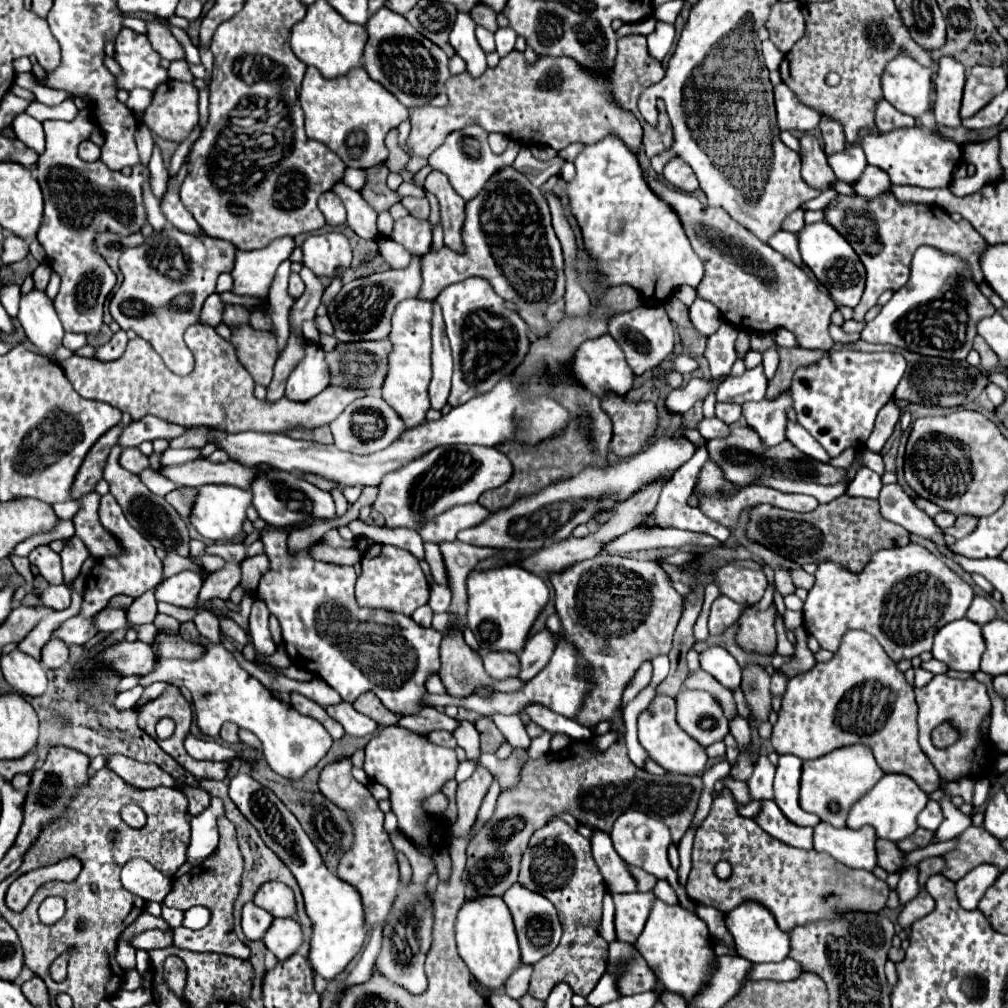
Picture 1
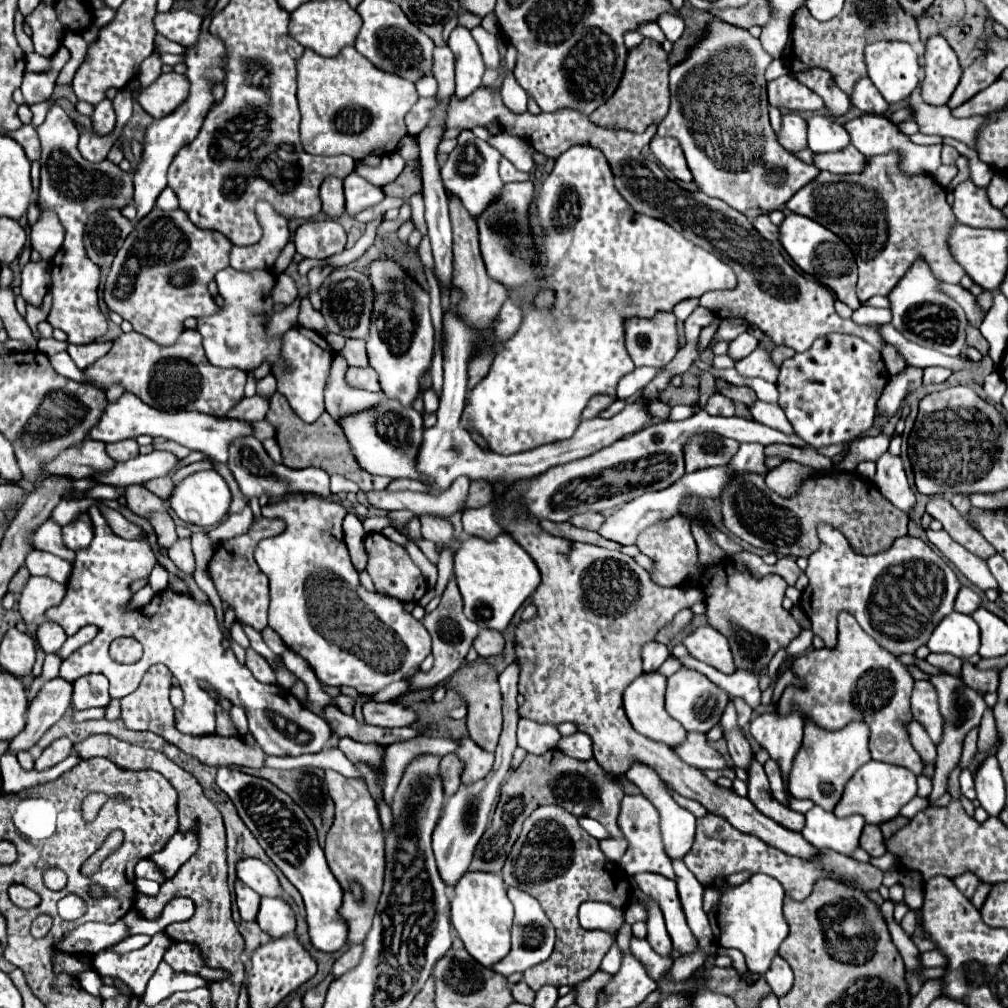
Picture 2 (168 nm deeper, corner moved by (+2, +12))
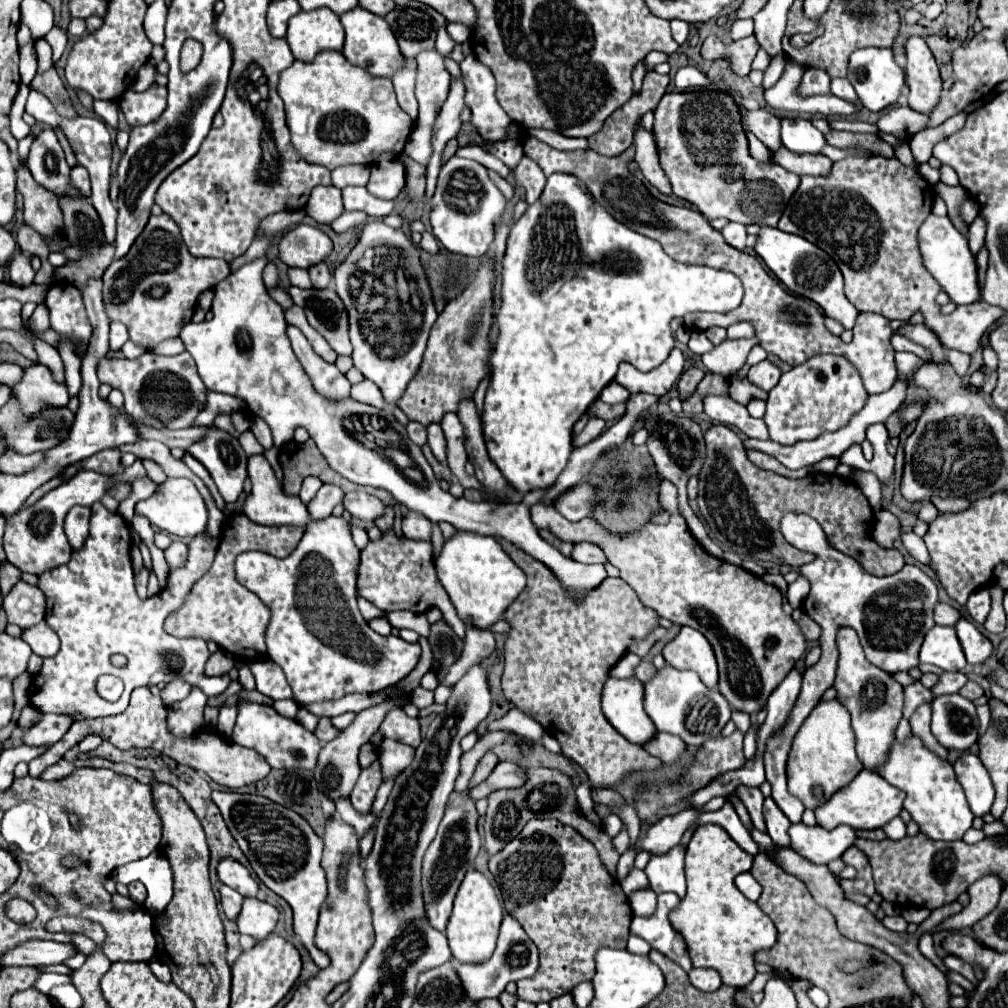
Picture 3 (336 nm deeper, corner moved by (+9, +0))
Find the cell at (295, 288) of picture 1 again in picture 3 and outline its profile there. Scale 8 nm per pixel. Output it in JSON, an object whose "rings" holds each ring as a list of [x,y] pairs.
{"rings":[[[288,326],[288,338],[292,342],[292,348],[294,348],[294,354],[296,358],[300,360],[300,364],[304,366],[306,374],[310,376],[310,380],[314,382],[314,388],[328,396],[328,398],[348,398],[348,380],[344,374],[340,374],[340,370],[334,366],[334,364],[328,364],[324,362],[314,350],[312,346],[308,344],[306,336],[294,328],[294,326]]]}

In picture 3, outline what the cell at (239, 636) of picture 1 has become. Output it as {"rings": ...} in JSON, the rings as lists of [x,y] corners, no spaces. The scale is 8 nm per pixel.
{"rings":[[[367,742],[364,744],[364,746],[361,746],[359,751],[359,764],[361,769],[367,768],[374,762],[378,756],[376,753],[378,753],[375,746],[370,742]]]}

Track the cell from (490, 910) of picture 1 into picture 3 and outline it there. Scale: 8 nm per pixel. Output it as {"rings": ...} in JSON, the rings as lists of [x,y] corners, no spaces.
{"rings":[[[470,870],[466,878],[460,884],[460,890],[454,900],[452,918],[446,928],[446,936],[450,942],[450,950],[458,962],[484,962],[492,956],[492,950],[496,948],[498,928],[504,916],[504,908],[490,884],[490,880],[478,872]]]}

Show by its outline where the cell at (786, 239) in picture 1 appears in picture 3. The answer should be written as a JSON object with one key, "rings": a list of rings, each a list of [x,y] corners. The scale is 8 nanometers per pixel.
{"rings":[[[728,222],[722,230],[722,236],[724,240],[732,246],[732,248],[738,248],[738,250],[746,250],[744,242],[746,242],[746,226],[744,224],[738,224],[738,222]]]}

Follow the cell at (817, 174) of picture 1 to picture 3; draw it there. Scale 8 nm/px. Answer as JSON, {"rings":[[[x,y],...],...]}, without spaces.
{"rings":[[[758,108],[758,110],[744,110],[742,116],[744,116],[744,130],[752,132],[764,146],[772,150],[782,144],[780,120],[774,114],[770,114],[764,108]]]}

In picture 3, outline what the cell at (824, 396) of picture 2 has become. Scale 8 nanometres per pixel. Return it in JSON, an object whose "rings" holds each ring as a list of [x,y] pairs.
{"rings":[[[828,354],[814,356],[782,374],[778,386],[770,390],[764,422],[772,442],[792,446],[802,440],[814,440],[822,432],[834,432],[842,428],[850,416],[864,406],[866,398],[868,394],[862,386],[862,378],[846,358]]]}

